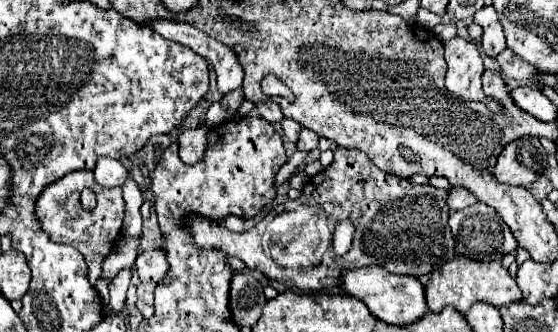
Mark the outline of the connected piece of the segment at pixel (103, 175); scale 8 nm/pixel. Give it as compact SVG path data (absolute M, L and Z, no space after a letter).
M101 157L93 173L95 173L95 181L103 187L121 187L129 177L129 171L125 169L125 165L113 157Z

